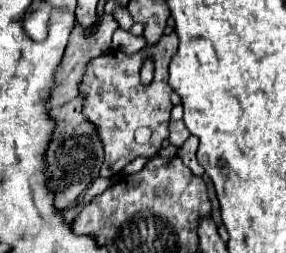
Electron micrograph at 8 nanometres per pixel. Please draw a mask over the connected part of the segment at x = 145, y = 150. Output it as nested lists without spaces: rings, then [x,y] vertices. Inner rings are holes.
[[[165,35],[155,47],[141,49],[139,53],[127,57],[121,51],[109,51],[107,55],[101,55],[97,59],[91,59],[87,65],[87,71],[83,75],[83,83],[79,85],[79,91],[85,97],[83,113],[89,121],[97,125],[97,131],[103,139],[105,147],[105,161],[101,167],[103,177],[111,177],[119,173],[127,163],[131,163],[137,157],[155,157],[161,149],[163,139],[169,137],[169,119],[171,119],[171,87],[167,83],[167,67],[171,57],[177,51],[177,35]],[[145,57],[153,57],[155,61],[155,77],[151,85],[141,85],[139,81],[139,69]],[[139,127],[149,127],[151,137],[147,143],[137,143],[135,141],[135,131]]]

